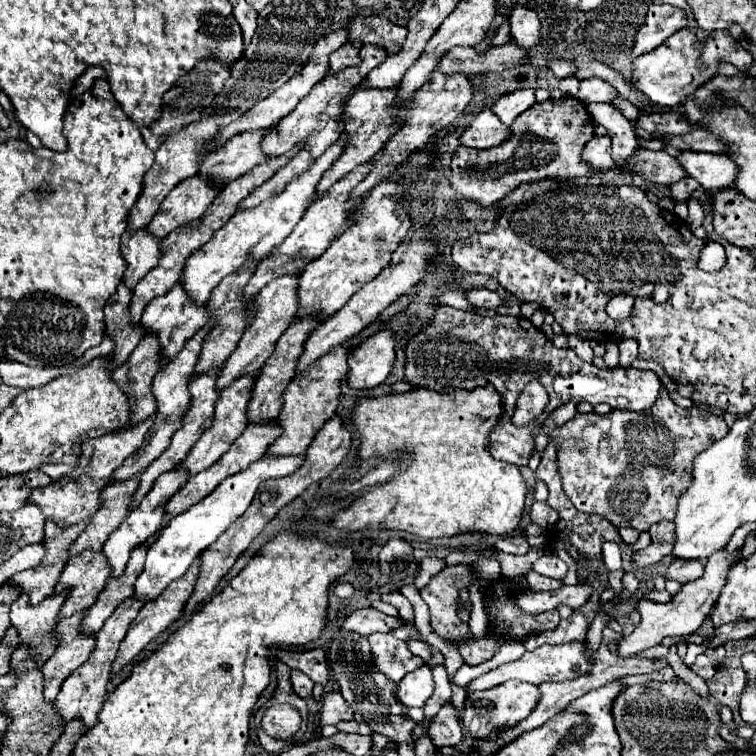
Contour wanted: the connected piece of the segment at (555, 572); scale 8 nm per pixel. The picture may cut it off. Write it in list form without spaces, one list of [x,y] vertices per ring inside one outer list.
[[[546,553],[542,555],[534,565],[532,569],[540,575],[546,575],[546,577],[552,577],[552,579],[564,579],[566,573],[568,573],[568,567],[564,561],[560,561],[558,555],[554,553]]]

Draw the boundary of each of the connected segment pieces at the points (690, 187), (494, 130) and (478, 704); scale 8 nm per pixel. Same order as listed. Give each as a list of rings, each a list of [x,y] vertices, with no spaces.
[[[686,177],[686,179],[680,179],[676,181],[674,185],[670,185],[670,191],[672,191],[672,199],[674,201],[686,201],[690,197],[692,191],[696,191],[700,185],[698,181],[694,181],[692,177]]]
[[[484,107],[480,113],[476,113],[470,127],[462,131],[460,143],[466,147],[488,149],[500,145],[506,137],[510,137],[510,127],[502,125],[502,121],[498,121],[498,117],[494,117],[494,113]]]
[[[506,681],[502,685],[496,685],[494,689],[486,689],[486,691],[474,691],[468,695],[466,705],[464,705],[464,727],[468,729],[468,733],[472,737],[486,737],[490,733],[490,729],[494,727],[512,727],[518,721],[526,719],[530,715],[530,711],[536,707],[540,697],[540,691],[536,685],[524,683],[524,681]]]

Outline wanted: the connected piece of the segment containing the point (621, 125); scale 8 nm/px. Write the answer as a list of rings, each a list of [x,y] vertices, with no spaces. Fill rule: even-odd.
[[[590,103],[586,105],[586,111],[592,115],[596,125],[602,125],[608,129],[608,135],[612,139],[612,159],[616,165],[624,163],[630,153],[636,149],[636,135],[632,131],[630,121],[620,113],[618,107],[612,103]]]

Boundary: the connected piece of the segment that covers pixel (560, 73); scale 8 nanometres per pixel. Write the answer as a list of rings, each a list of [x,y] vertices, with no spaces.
[[[548,59],[548,67],[554,71],[554,75],[558,77],[558,79],[562,79],[562,77],[570,77],[572,73],[574,73],[574,65],[572,63],[568,63],[568,61],[562,61],[562,59]]]

